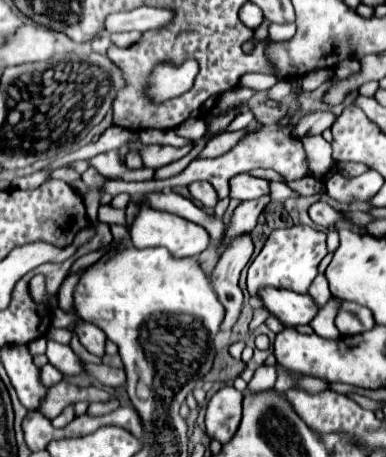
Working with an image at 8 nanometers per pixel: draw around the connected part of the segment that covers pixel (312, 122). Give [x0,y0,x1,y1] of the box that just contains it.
[290,110,334,140]

